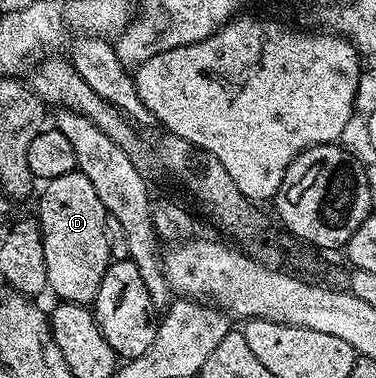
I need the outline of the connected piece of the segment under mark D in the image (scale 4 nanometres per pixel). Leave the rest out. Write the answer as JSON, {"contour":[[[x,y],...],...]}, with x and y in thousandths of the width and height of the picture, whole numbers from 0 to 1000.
{"contour":[[[202,455],[152,466],[117,492],[125,495],[104,534],[98,577],[114,603],[133,775],[146,775],[149,791],[173,799],[250,802],[258,762],[269,762],[269,741],[301,690],[279,624],[279,593],[290,574],[285,556],[223,460]]]}

